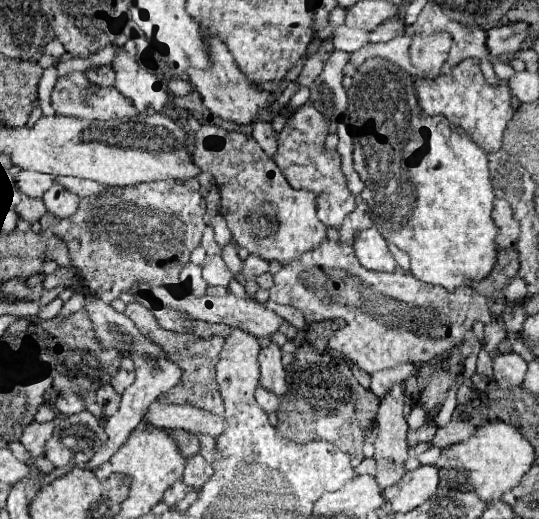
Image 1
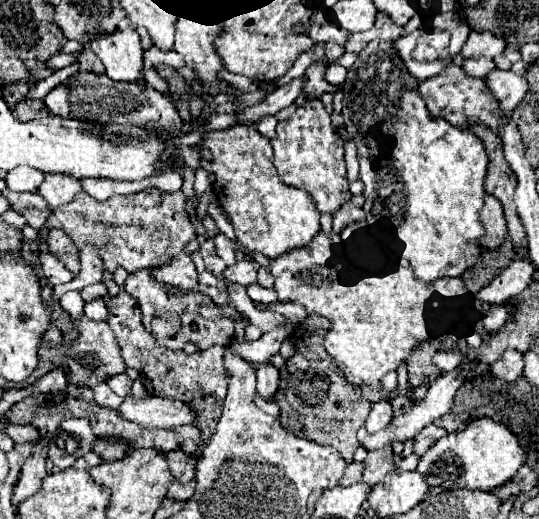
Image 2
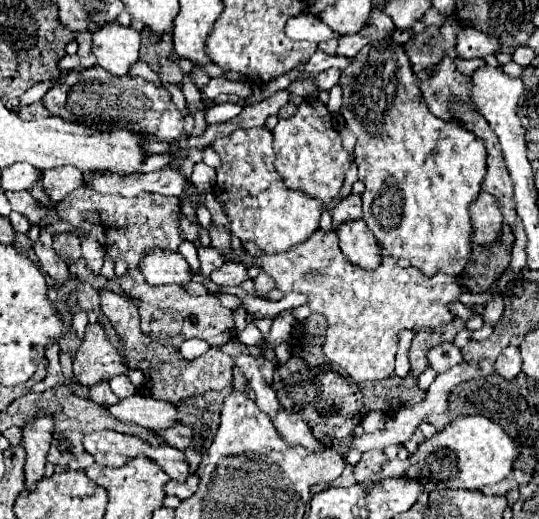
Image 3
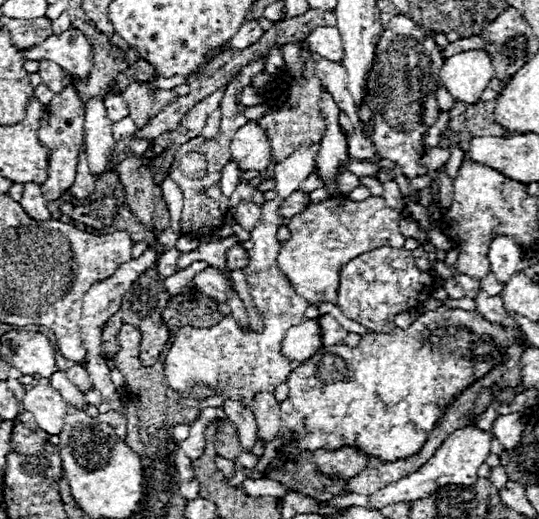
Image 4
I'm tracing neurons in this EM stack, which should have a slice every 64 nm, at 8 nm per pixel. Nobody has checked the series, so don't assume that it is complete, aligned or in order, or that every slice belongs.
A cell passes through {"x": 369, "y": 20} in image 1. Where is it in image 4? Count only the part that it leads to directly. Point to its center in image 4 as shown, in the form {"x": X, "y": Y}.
{"x": 525, "y": 297}

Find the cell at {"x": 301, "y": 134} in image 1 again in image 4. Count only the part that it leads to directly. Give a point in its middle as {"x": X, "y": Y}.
{"x": 373, "y": 288}

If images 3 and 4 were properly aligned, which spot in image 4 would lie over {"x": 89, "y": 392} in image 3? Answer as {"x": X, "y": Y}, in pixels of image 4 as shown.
{"x": 115, "y": 97}

